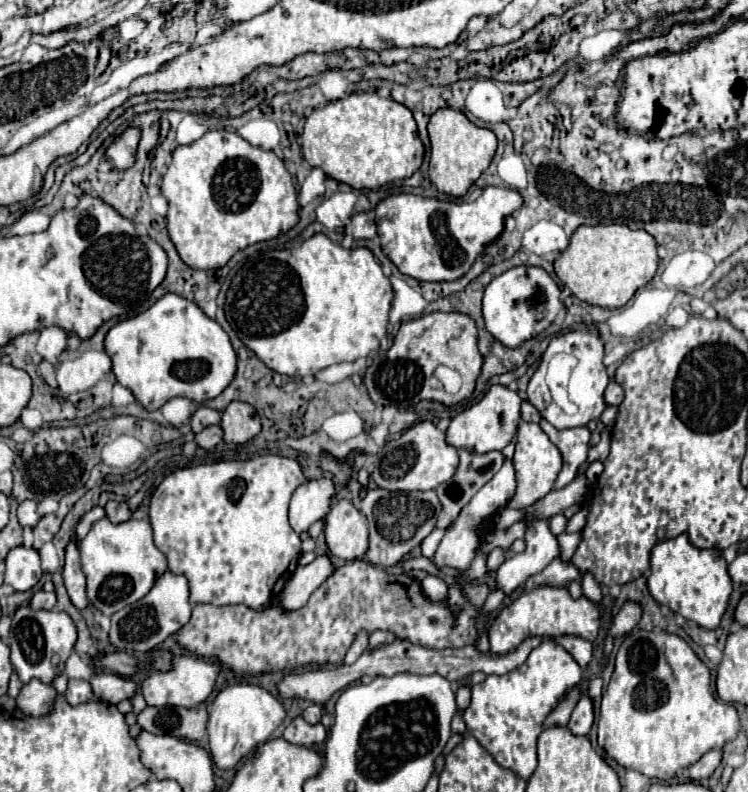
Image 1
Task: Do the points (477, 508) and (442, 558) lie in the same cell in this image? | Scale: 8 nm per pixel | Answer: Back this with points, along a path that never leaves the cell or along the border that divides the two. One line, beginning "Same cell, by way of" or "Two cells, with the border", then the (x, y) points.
Same cell, by way of (459, 530)

